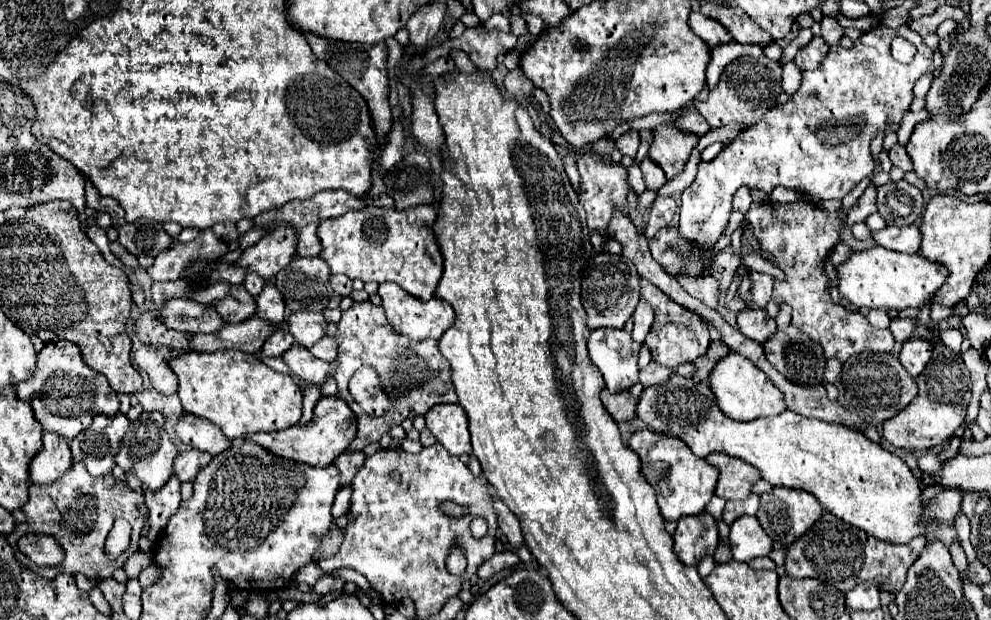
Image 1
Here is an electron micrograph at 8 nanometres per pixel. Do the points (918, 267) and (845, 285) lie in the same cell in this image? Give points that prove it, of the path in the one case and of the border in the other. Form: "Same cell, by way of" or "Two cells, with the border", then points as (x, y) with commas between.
Same cell, by way of (855, 292)

